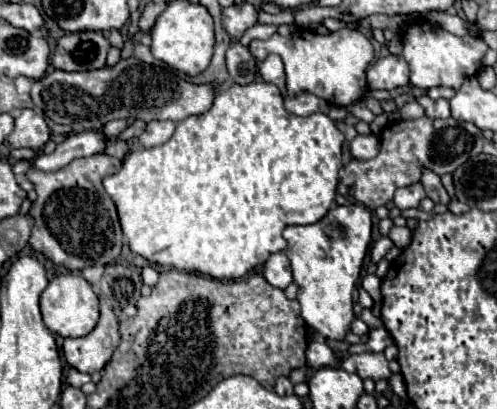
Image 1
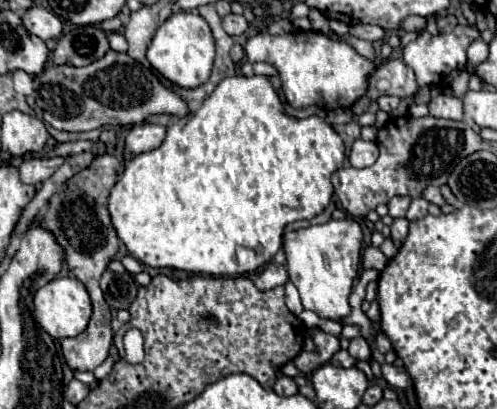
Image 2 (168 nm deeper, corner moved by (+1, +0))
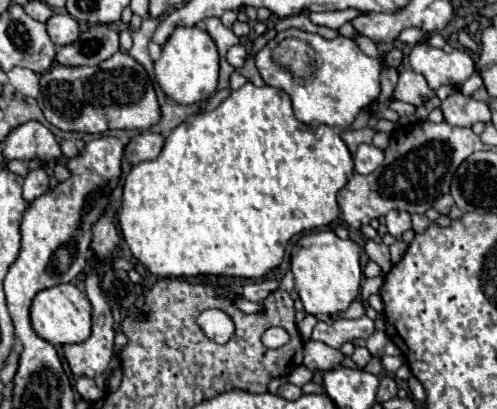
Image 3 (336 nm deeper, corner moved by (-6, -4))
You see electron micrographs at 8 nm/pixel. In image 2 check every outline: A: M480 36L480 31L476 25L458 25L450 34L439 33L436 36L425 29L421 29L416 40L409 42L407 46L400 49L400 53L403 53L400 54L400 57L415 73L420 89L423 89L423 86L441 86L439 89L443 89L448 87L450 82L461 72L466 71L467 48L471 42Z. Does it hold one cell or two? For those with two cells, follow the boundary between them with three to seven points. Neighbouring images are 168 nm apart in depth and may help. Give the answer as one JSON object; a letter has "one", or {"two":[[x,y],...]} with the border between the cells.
{"A":"one"}

